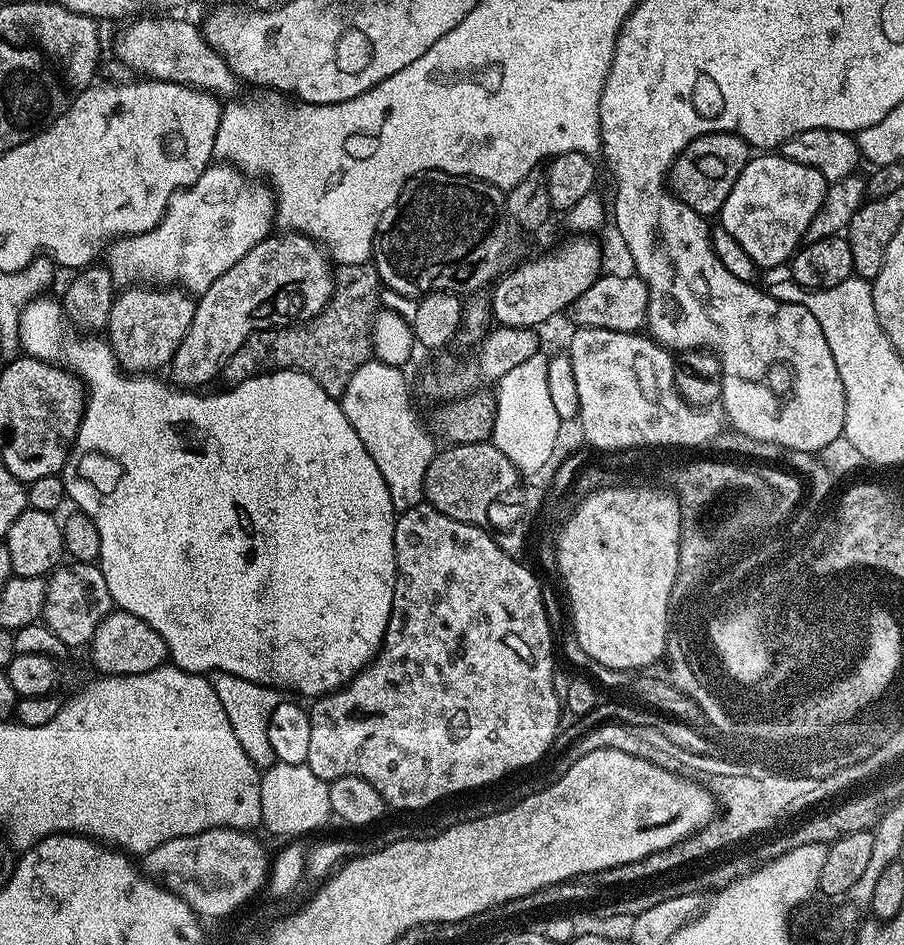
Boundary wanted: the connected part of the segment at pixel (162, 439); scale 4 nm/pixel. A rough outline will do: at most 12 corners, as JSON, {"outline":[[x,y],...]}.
{"outline":[[133,374],[62,473],[187,672],[319,698],[376,657],[397,510],[337,397]]}

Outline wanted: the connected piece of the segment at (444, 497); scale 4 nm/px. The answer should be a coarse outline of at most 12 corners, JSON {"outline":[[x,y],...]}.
{"outline":[[491,442],[452,444],[426,470],[424,500],[484,528],[518,467]]}

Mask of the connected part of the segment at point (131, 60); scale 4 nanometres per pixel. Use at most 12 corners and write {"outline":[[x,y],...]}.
{"outline":[[138,20],[116,54],[149,79],[237,95],[237,76],[203,31]]}

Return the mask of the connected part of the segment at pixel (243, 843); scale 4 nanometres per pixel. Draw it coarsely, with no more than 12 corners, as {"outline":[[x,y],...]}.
{"outline":[[248,830],[170,838],[151,879],[201,918],[228,916],[269,879]]}

